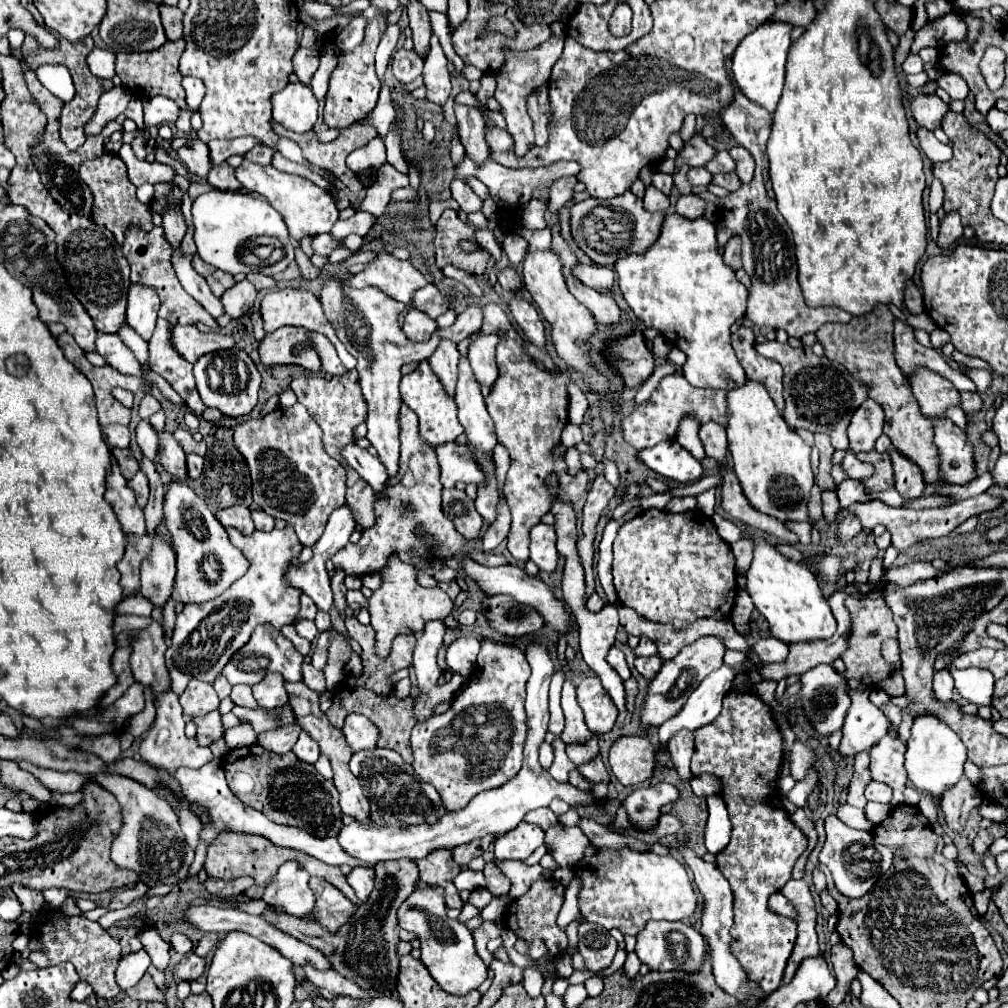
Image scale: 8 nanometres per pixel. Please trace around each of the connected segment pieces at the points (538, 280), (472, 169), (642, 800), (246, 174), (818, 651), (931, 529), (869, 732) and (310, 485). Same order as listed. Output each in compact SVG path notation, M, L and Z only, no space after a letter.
M550 249L546 251L526 251L524 263L522 263L522 279L524 285L528 289L528 293L532 295L534 303L540 307L544 319L548 323L552 323L552 341L554 347L558 351L558 355L576 371L582 373L582 377L588 381L588 385L592 387L592 391L596 393L606 393L608 391L608 381L606 377L590 371L590 359L588 349L584 345L584 341L590 337L590 333L594 331L594 319L592 313L588 313L588 309L584 305L580 305L572 293L566 289L564 285L564 277L562 277L562 261L556 253L552 253Z
M464 159L464 163L458 167L458 177L466 177L466 175L474 175L478 177L492 193L492 199L496 201L498 207L518 207L520 203L528 203L532 199L532 193L534 189L548 189L556 179L560 177L566 177L566 175L578 175L580 173L580 163L576 161L556 161L552 165L546 165L546 167L524 167L524 169L510 169L510 167L504 167L500 163L494 163L494 161L486 161L484 165L476 165L474 161L468 161Z
M664 783L664 785L650 785L636 789L620 805L626 809L630 825L636 831L652 835L656 831L662 805L674 803L678 797L680 797L678 787Z
M244 159L242 165L236 169L236 179L242 183L244 189L262 195L268 203L274 205L276 211L282 213L282 217L290 229L290 236L297 241L301 241L306 236L330 232L338 219L338 207L332 199L332 193L320 189L316 183L312 183L304 177L288 175L288 173L278 171L272 165L262 167L262 165L256 165L256 163Z
M834 593L828 599L830 607L838 607L834 613L838 619L838 629L830 639L812 641L812 645L792 645L784 661L756 665L760 677L764 681L782 681L790 675L802 675L820 663L834 663L850 647L852 619L848 609L844 609L844 599L844 593Z
M986 493L978 495L978 497L972 497L972 499L964 499L964 501L956 501L948 507L940 507L940 509L908 509L908 507L902 507L902 509L896 509L896 507L890 507L882 501L868 501L868 503L852 503L850 507L846 509L840 509L836 513L836 523L844 521L846 517L854 515L860 519L862 527L876 527L876 525L884 525L890 535L892 535L892 543L898 547L898 551L904 551L906 547L914 545L914 543L922 543L922 541L930 541L930 539L936 539L936 537L944 537L944 535L950 535L960 523L964 523L968 517L976 515L976 513L984 513L984 511L990 511L990 509L996 509L998 505L1002 505L1002 499L996 499L996 497L990 497Z
M868 687L850 689L852 705L848 709L848 715L842 727L842 741L838 749L842 757L868 751L886 735L888 719L876 705L870 703L868 693L870 693Z
M296 403L294 407L278 407L270 415L262 419L248 419L240 423L234 431L234 445L244 455L250 475L252 475L252 497L256 505L276 519L284 519L288 525L296 529L296 535L304 547L314 547L314 543L324 533L324 525L328 515L340 507L346 499L346 473L344 467L326 455L322 447L322 429L308 415L306 407Z

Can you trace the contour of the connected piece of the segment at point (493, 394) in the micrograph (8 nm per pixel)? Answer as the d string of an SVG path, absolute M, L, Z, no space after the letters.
M488 303L483 306L483 333L502 333L500 343L496 345L496 363L500 374L492 391L485 398L490 417L494 419L498 443L502 443L510 451L512 465L506 475L504 495L512 511L512 529L508 535L508 551L518 563L528 561L528 543L530 543L530 527L534 527L544 513L550 511L550 493L544 485L544 477L548 473L558 473L560 477L560 493L576 503L588 489L586 473L578 473L570 477L566 473L564 459L550 459L550 449L560 443L560 433L568 423L568 393L564 375L558 377L548 373L532 363L532 359L522 351L522 337L512 329L512 325L500 306Z

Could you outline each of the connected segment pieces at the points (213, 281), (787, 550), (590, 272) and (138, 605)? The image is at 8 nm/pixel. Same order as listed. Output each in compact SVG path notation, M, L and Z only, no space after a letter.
M217 269L212 275L208 275L206 281L208 281L208 285L210 285L210 289L212 289L212 293L214 293L216 297L220 297L226 289L230 289L230 287L236 283L230 273L224 273L224 271L220 271L220 269Z
M778 543L778 545L774 545L778 551L782 551L782 555L784 557L788 557L788 559L792 559L792 561L798 561L798 563L802 563L802 553L796 549L796 547L792 547L792 545L788 545L788 543Z
M576 265L574 267L574 273L576 277L592 287L592 289L598 289L598 291L604 291L604 289L610 289L614 285L614 271L610 267L600 267L600 265Z
M138 593L138 595L126 597L126 599L116 606L115 612L117 615L150 617L152 613L152 605L148 605L148 601L144 601L144 597Z

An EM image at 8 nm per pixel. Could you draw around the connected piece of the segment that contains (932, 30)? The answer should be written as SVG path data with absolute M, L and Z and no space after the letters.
M948 13L936 21L928 21L916 35L916 41L910 47L910 53L918 53L922 47L940 47L944 41L960 41L964 37L964 21L958 13Z

